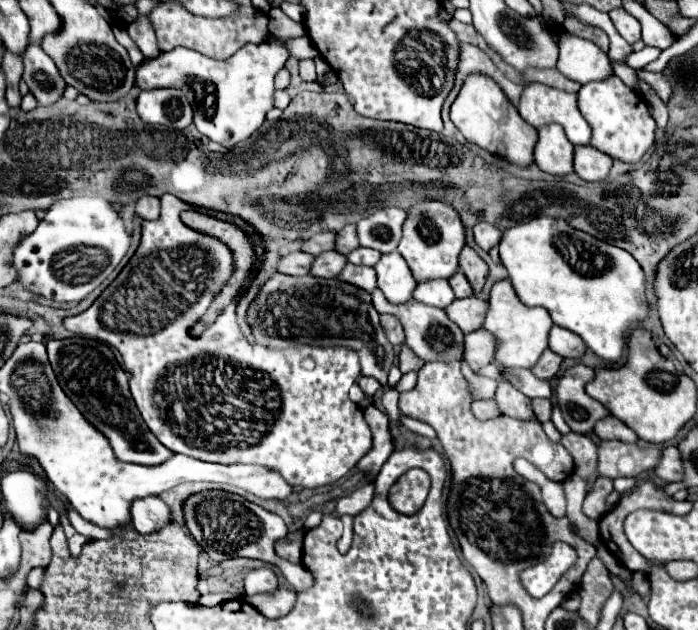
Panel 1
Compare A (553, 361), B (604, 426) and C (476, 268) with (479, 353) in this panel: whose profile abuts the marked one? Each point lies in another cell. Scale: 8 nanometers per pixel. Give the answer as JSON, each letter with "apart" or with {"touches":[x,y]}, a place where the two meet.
{"A":"apart","B":"apart","C":"apart"}

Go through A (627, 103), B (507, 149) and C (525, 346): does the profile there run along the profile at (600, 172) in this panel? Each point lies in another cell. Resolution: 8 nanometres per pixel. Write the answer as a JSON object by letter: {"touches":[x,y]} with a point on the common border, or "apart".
{"A":{"touches":[601,151]},"B":"apart","C":"apart"}

